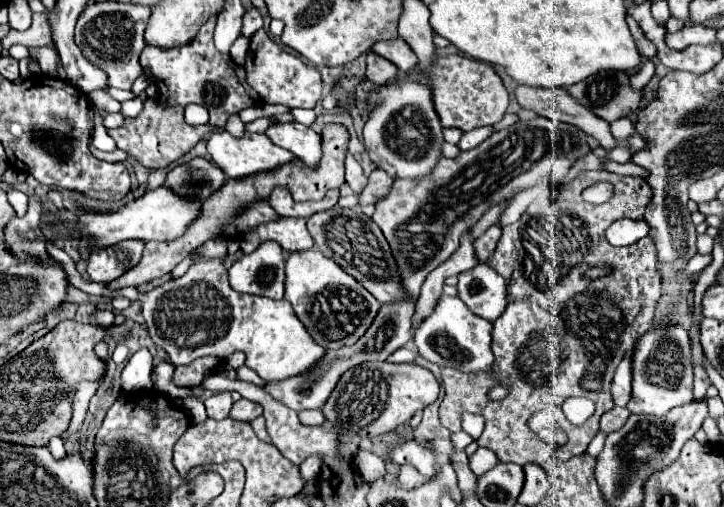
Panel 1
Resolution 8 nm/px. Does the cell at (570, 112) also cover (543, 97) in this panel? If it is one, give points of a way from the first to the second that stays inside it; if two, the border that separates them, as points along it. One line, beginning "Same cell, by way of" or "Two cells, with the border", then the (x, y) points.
Same cell, by way of (558, 98)

